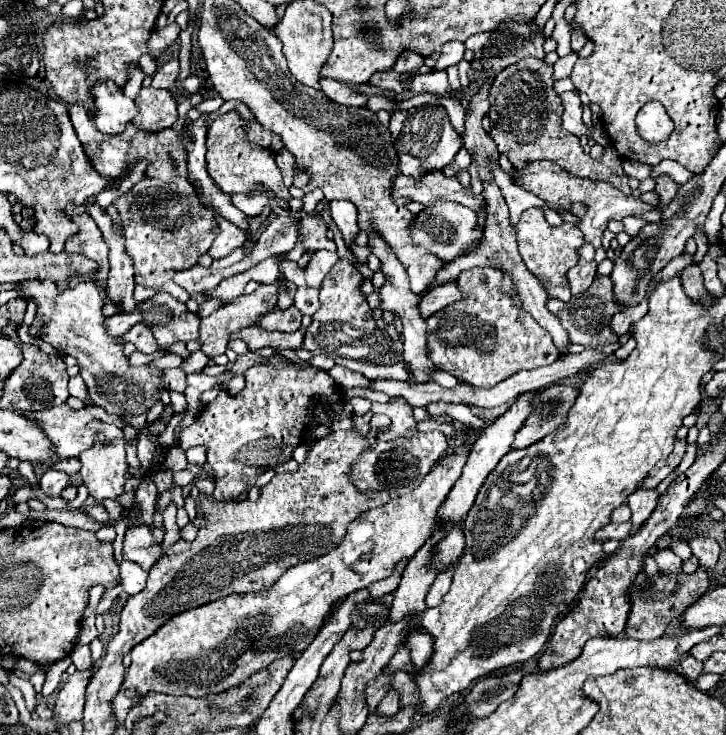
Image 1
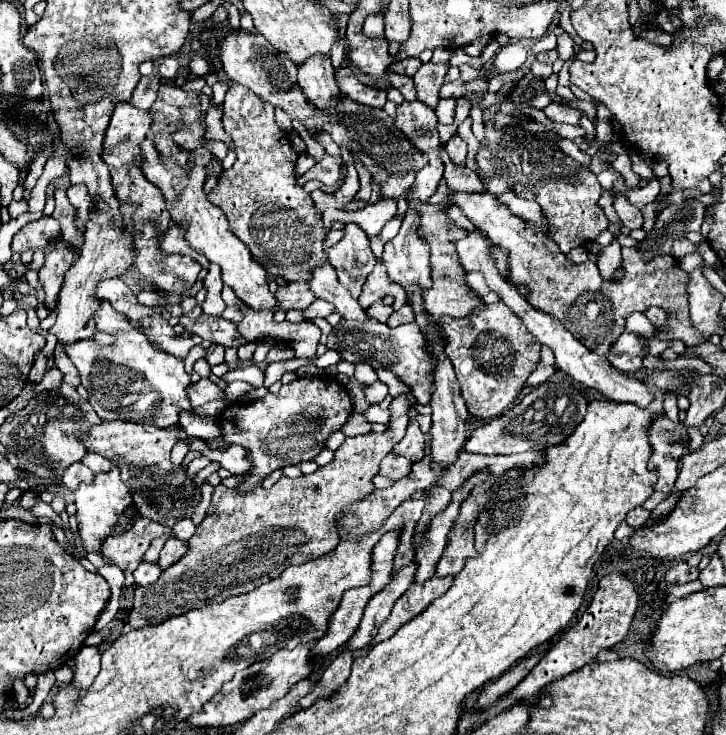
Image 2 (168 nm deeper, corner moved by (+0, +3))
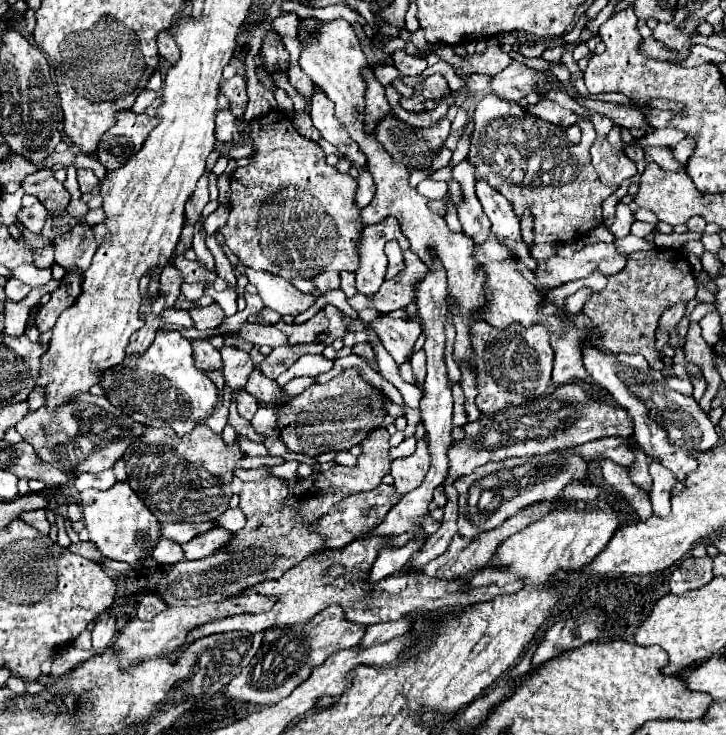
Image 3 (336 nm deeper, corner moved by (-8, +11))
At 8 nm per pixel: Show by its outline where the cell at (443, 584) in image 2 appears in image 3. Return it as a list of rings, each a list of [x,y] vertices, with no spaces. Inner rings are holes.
[[[538,503],[538,505],[532,505],[532,507],[524,507],[520,513],[516,513],[514,517],[508,517],[500,527],[496,527],[494,531],[488,531],[488,533],[484,533],[484,537],[480,537],[480,541],[468,541],[468,539],[464,539],[464,537],[460,537],[458,533],[456,533],[456,537],[452,539],[452,543],[448,545],[448,549],[440,555],[440,557],[436,557],[436,559],[432,559],[428,565],[424,565],[424,569],[422,569],[422,573],[424,575],[428,575],[428,577],[438,577],[438,579],[448,579],[448,581],[452,581],[452,579],[464,579],[468,573],[472,573],[472,571],[476,571],[476,569],[480,569],[480,567],[484,567],[486,563],[488,563],[488,557],[492,557],[492,553],[494,553],[494,549],[496,549],[496,545],[500,543],[500,541],[504,541],[504,537],[510,537],[512,533],[518,533],[520,529],[524,529],[524,525],[528,525],[528,521],[532,521],[532,517],[540,517],[540,513],[546,513],[550,509],[550,503]]]

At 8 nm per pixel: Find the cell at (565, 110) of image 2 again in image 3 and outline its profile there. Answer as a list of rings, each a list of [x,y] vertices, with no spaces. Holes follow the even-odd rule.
[[[540,99],[538,103],[528,105],[526,111],[532,113],[534,117],[540,117],[540,119],[550,121],[550,123],[560,125],[560,127],[570,127],[570,125],[574,125],[578,121],[578,115],[576,113],[560,107],[558,103],[550,101],[550,99]]]

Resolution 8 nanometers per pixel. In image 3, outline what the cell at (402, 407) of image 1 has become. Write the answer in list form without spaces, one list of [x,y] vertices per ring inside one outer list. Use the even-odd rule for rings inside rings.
[[[420,439],[416,443],[416,451],[410,457],[398,457],[398,459],[392,461],[390,475],[394,477],[396,491],[400,495],[404,495],[410,489],[416,489],[416,485],[420,485],[420,481],[424,479],[428,465],[430,465],[428,443],[424,439]]]

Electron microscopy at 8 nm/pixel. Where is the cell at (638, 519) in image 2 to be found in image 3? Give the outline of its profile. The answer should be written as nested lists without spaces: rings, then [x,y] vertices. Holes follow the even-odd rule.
[[[650,463],[650,475],[652,475],[652,491],[650,491],[650,501],[654,507],[654,513],[660,517],[670,513],[670,489],[676,483],[672,473],[662,469],[662,465]]]

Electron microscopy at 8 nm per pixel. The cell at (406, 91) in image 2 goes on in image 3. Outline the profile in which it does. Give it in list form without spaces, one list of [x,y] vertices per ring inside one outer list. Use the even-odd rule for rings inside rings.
[[[432,75],[432,77],[424,79],[424,97],[426,99],[436,99],[436,97],[444,95],[444,91],[450,91],[450,89],[442,75]]]

